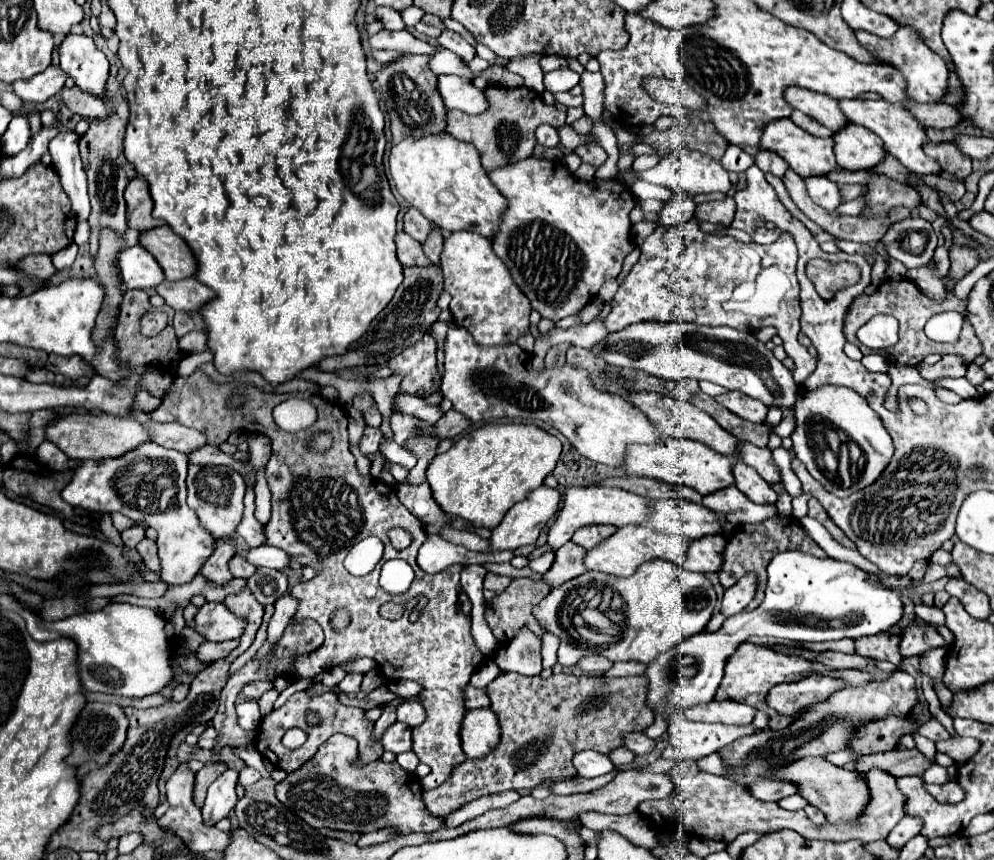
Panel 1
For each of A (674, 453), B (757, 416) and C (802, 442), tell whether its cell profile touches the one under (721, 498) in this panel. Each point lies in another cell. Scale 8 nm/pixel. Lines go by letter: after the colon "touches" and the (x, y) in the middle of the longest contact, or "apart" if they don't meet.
A: touches (718, 490)
B: apart
C: apart

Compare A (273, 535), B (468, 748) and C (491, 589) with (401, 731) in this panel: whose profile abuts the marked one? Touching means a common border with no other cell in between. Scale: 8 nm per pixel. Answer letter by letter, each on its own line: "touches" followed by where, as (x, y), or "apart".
A: touches (411, 740)
B: apart
C: apart

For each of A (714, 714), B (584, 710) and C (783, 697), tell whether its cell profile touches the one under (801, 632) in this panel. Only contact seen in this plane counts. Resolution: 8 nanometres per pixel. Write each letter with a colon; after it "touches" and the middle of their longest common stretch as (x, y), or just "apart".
A: touches (697, 704)
B: touches (647, 687)
C: apart

